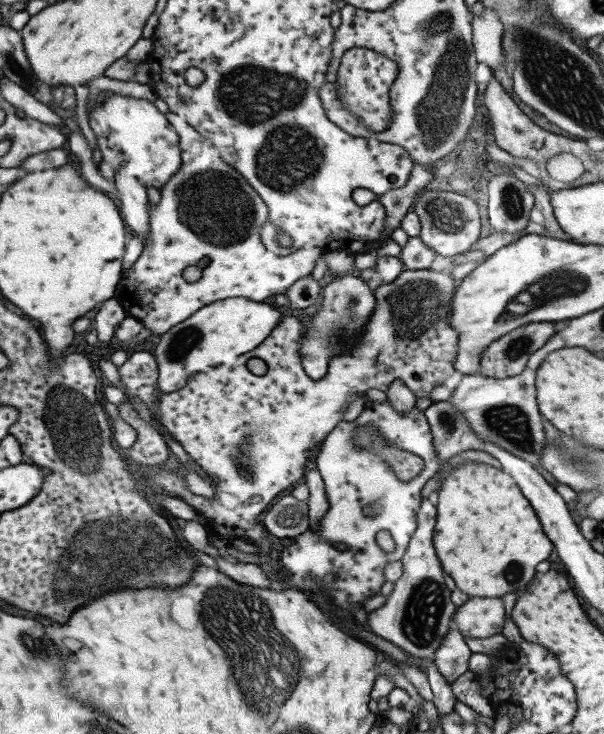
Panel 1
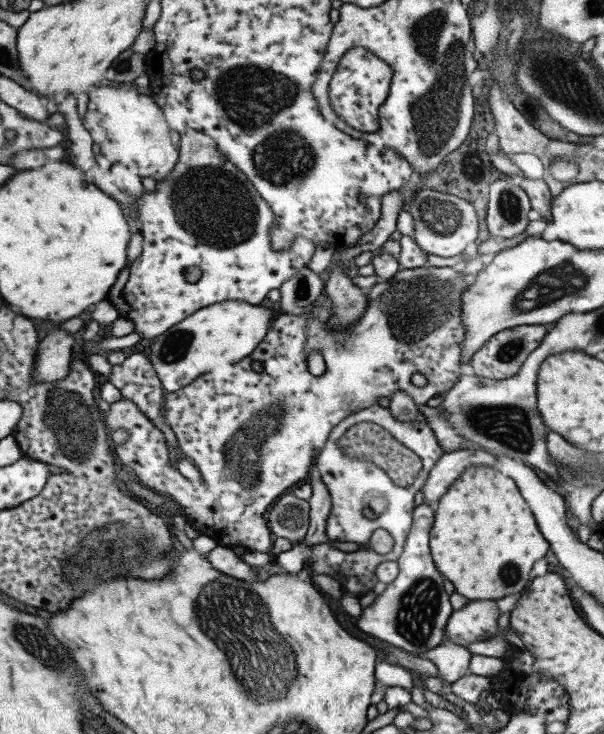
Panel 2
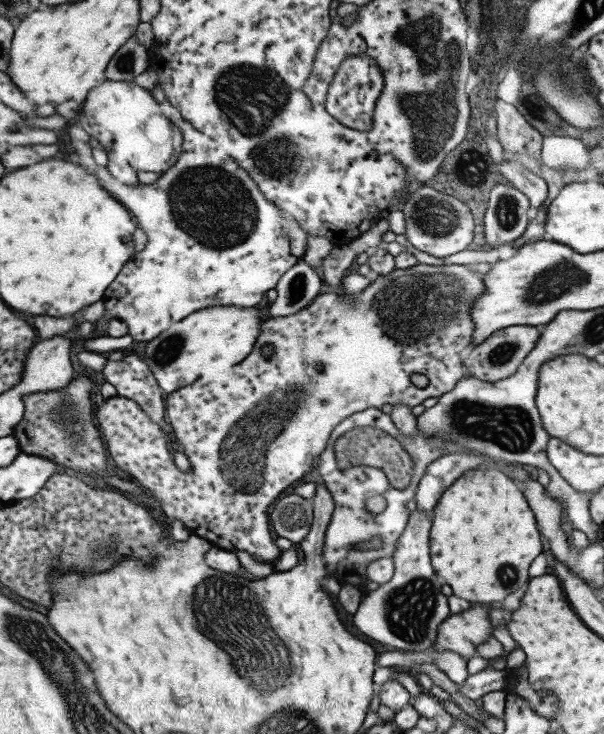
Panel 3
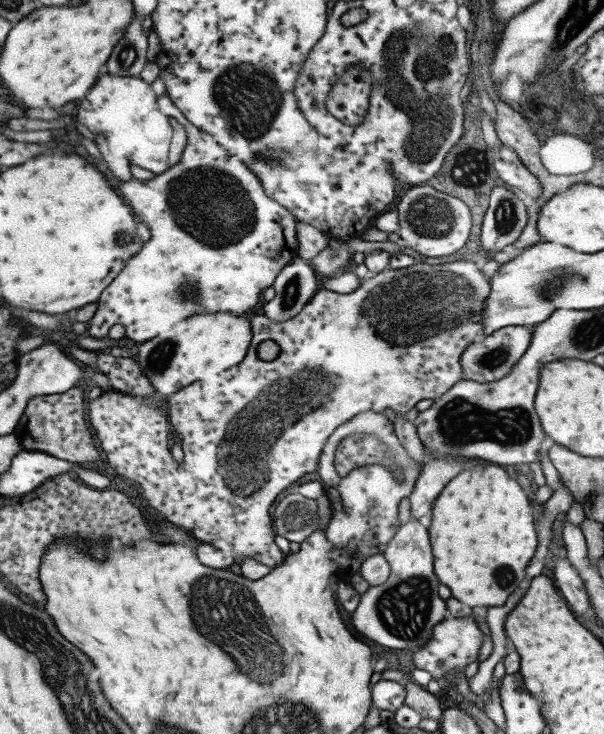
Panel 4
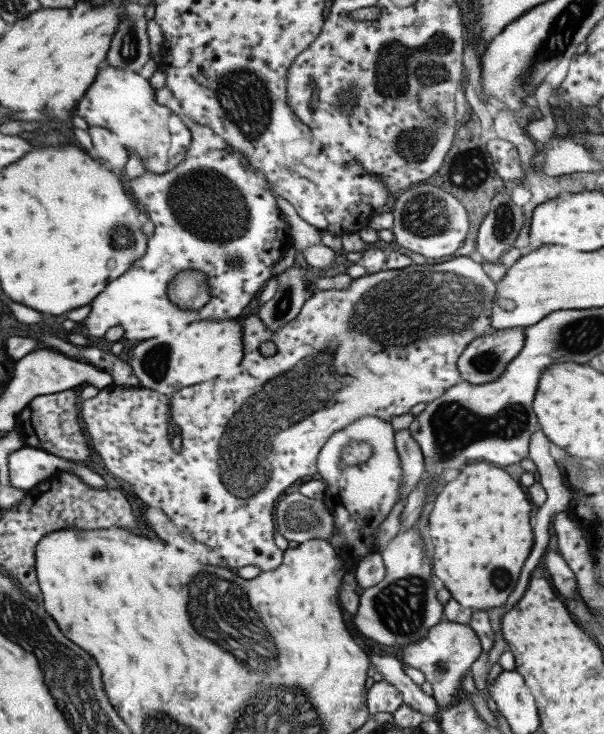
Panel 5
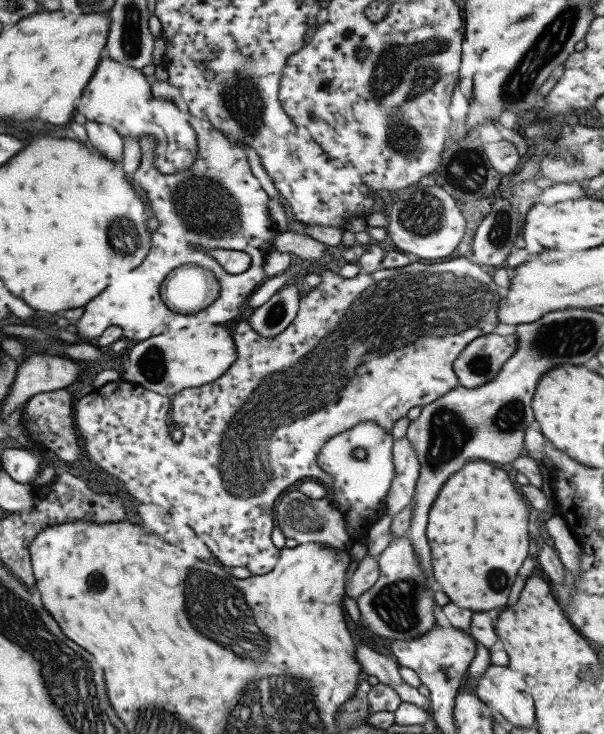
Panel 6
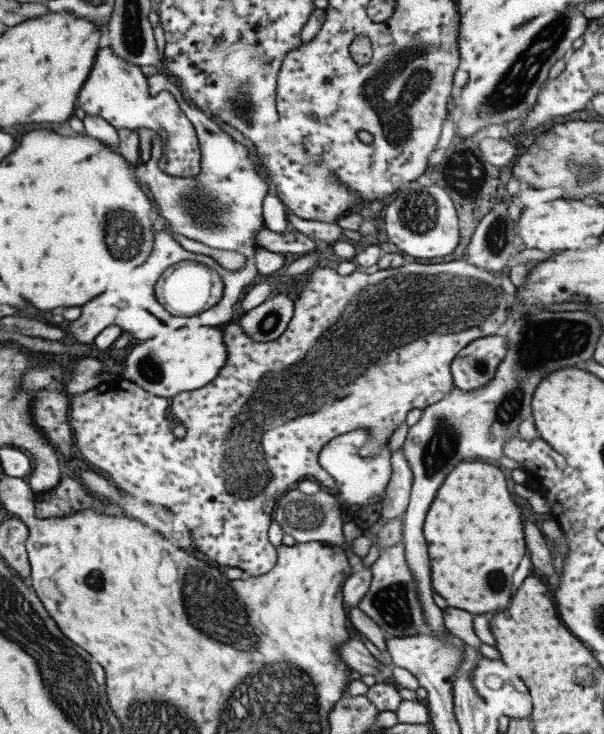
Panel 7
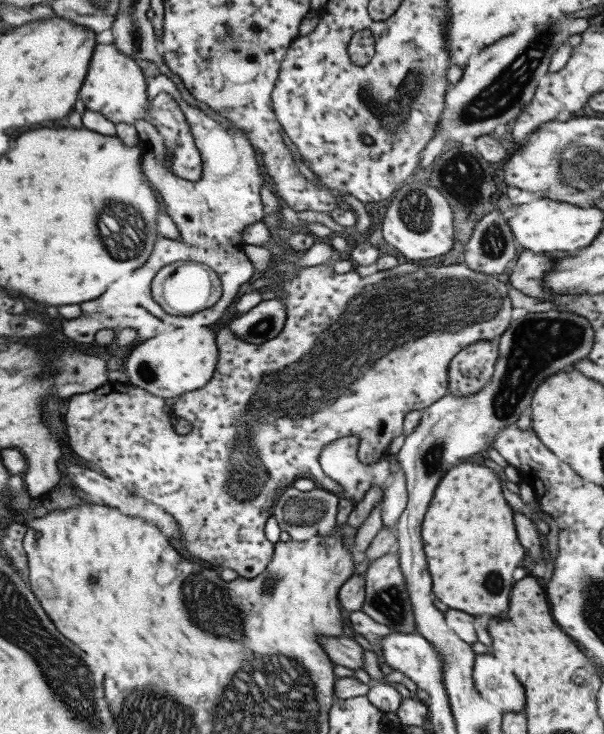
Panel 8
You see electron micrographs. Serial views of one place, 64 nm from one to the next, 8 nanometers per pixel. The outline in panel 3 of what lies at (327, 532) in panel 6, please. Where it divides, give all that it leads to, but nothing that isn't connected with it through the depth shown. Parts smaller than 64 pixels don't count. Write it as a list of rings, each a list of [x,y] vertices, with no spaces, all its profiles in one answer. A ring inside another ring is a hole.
[[[288,494],[275,502],[268,519],[277,536],[298,543],[309,532],[312,523],[312,500]]]

